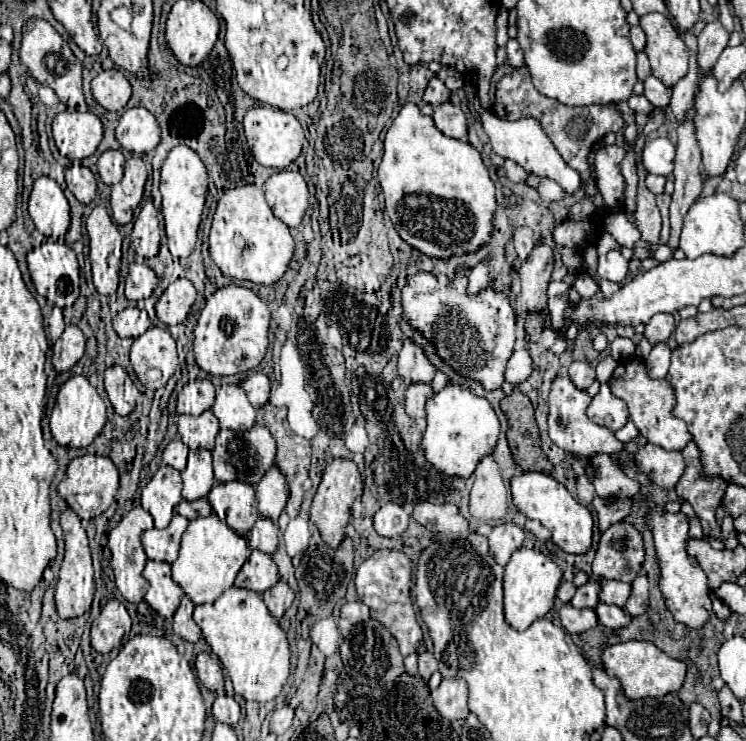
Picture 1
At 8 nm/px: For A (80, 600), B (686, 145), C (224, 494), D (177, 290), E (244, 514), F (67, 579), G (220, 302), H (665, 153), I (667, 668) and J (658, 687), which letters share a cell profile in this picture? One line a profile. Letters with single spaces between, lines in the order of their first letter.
A F
B
C E
D
G
H
I J

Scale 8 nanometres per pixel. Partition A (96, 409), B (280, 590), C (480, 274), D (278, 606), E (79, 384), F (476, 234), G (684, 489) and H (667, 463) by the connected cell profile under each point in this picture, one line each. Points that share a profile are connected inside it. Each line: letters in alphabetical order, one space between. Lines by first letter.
A E
B D
C
F
G
H

